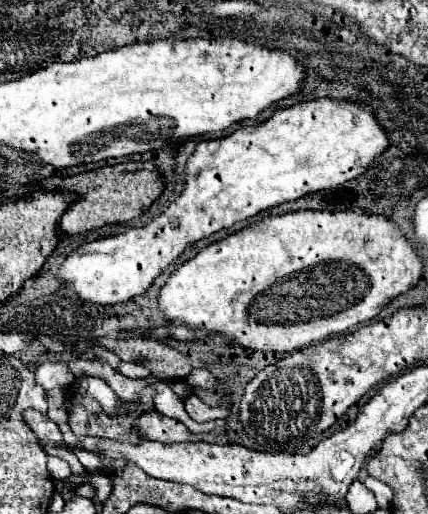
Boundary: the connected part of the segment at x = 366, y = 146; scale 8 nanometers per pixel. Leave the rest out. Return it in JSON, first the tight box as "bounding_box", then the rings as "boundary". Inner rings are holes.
{"bounding_box":[59,98,389,304],"boundary":[[[315,98],[293,104],[283,110],[275,110],[271,118],[257,126],[239,128],[233,134],[219,140],[205,140],[197,146],[195,154],[187,164],[187,188],[165,212],[139,230],[127,230],[125,234],[101,238],[89,244],[81,244],[73,254],[65,258],[59,270],[59,278],[67,286],[75,288],[81,300],[97,304],[119,304],[133,296],[141,296],[149,290],[155,278],[165,272],[187,246],[223,230],[233,224],[247,220],[271,206],[297,200],[309,192],[335,188],[343,182],[359,178],[375,156],[389,146],[383,126],[377,122],[369,104],[333,98]]]}

